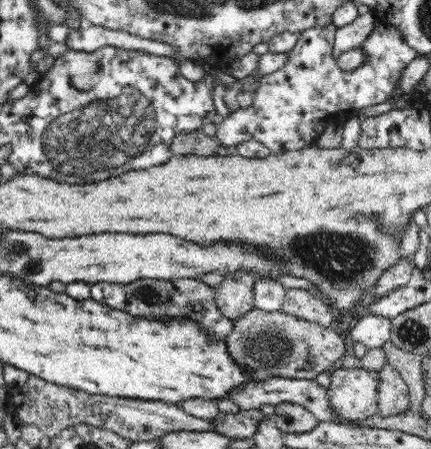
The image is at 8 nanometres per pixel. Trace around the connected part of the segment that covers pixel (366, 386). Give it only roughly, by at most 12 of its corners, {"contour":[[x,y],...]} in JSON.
{"contour":[[338,365],[327,395],[337,416],[377,415],[377,372]]}

